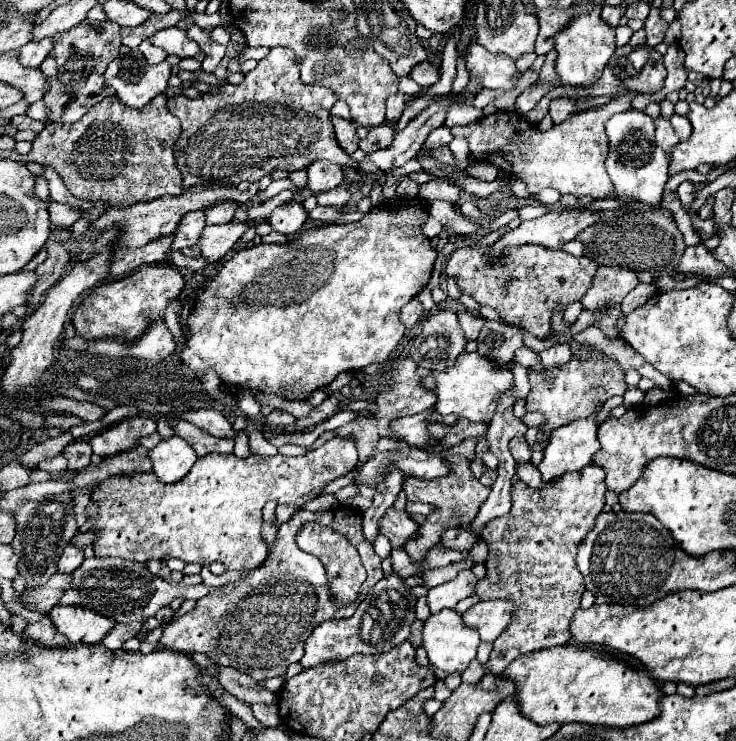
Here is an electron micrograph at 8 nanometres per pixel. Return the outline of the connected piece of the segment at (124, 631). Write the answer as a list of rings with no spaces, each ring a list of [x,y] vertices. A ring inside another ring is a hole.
[[[116,623],[114,629],[104,637],[102,645],[112,649],[112,651],[118,651],[122,647],[124,641],[136,637],[140,633],[140,623],[130,623],[130,625],[122,625],[122,623]]]

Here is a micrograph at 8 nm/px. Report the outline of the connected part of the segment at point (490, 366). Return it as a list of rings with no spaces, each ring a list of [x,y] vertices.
[[[478,351],[474,353],[462,353],[462,357],[458,357],[456,365],[450,367],[448,371],[442,373],[432,373],[436,379],[436,389],[434,393],[438,395],[438,401],[434,405],[434,409],[440,415],[458,415],[458,417],[466,417],[474,423],[490,423],[494,413],[496,413],[496,405],[500,401],[500,397],[508,391],[514,389],[514,373],[512,373],[514,363],[508,363],[504,367],[498,367],[492,363],[490,357],[480,355]]]

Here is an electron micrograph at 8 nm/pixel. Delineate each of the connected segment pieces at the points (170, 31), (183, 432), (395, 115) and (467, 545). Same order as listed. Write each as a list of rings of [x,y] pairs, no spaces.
[[[168,27],[168,29],[162,29],[160,33],[154,33],[150,37],[150,43],[156,47],[162,47],[168,55],[194,57],[200,53],[200,47],[186,37],[184,29],[178,29],[178,27]]]
[[[176,419],[174,429],[176,429],[176,435],[186,439],[194,447],[198,457],[204,457],[208,453],[232,453],[232,449],[234,449],[232,439],[222,439],[220,441],[220,437],[212,437],[206,431],[198,429],[196,425],[190,425],[186,421]]]
[[[396,93],[396,95],[388,97],[388,101],[386,101],[386,107],[388,107],[386,119],[388,119],[390,123],[396,123],[396,121],[400,119],[400,115],[402,115],[402,111],[404,111],[404,103],[406,103],[406,99],[404,99],[402,93]]]
[[[452,527],[452,529],[446,529],[444,531],[444,537],[442,537],[442,545],[450,547],[450,549],[458,549],[458,551],[464,551],[464,549],[472,549],[472,545],[478,541],[478,535],[472,533],[472,531],[466,531],[462,527]]]

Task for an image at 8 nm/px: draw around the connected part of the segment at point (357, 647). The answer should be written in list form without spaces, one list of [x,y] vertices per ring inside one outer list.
[[[392,571],[368,591],[366,599],[358,605],[350,619],[330,619],[312,631],[312,635],[306,639],[306,653],[300,659],[300,665],[306,669],[320,663],[344,661],[354,653],[376,655],[384,653],[384,649],[392,649],[404,643],[410,637],[410,625],[416,619],[416,599],[418,597],[412,595],[412,591],[404,585],[404,579]]]

